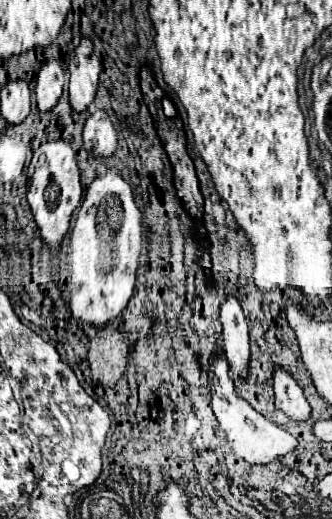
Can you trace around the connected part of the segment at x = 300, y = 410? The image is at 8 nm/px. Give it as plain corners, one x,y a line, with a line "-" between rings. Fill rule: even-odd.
273,366
273,390
275,390
275,406
285,412
287,418
307,420
311,414
311,406
303,396
303,390
295,382
295,378
283,368

